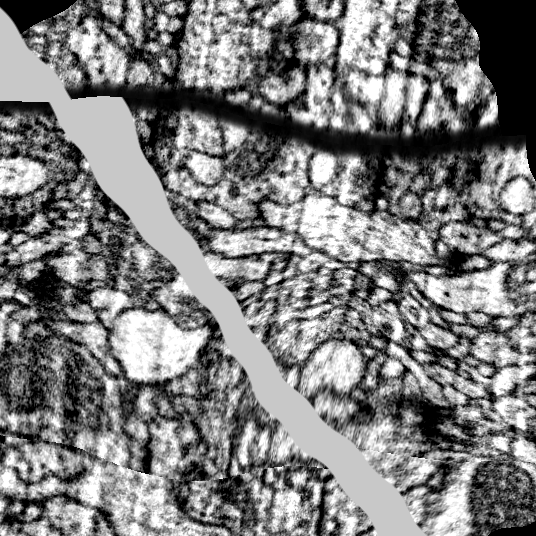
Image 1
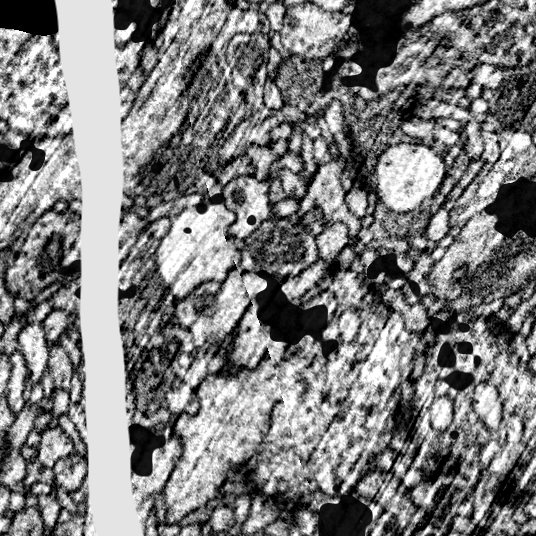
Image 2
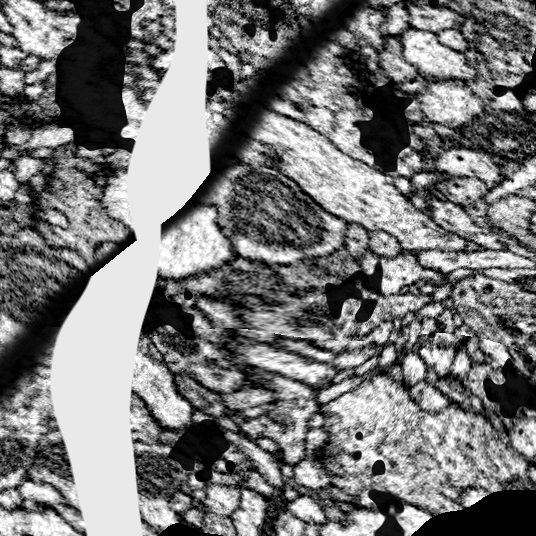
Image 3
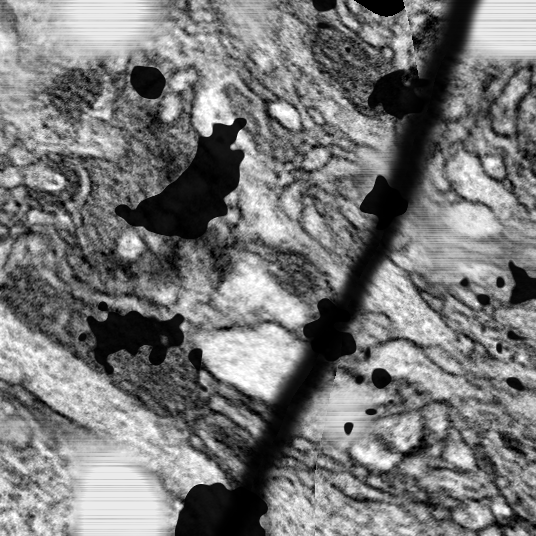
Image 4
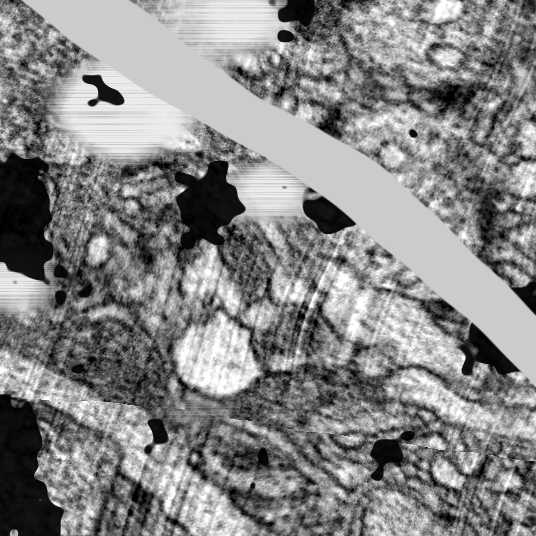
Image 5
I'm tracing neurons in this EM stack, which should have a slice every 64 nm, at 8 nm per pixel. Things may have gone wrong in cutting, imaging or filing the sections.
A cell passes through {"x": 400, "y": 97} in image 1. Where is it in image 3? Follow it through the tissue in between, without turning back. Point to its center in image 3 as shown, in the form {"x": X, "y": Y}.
{"x": 424, "y": 52}

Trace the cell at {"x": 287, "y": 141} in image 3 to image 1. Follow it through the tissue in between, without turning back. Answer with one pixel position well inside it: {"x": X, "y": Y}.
{"x": 353, "y": 237}

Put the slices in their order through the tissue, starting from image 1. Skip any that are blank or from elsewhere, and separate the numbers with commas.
1, 2, 5, 4, 3

